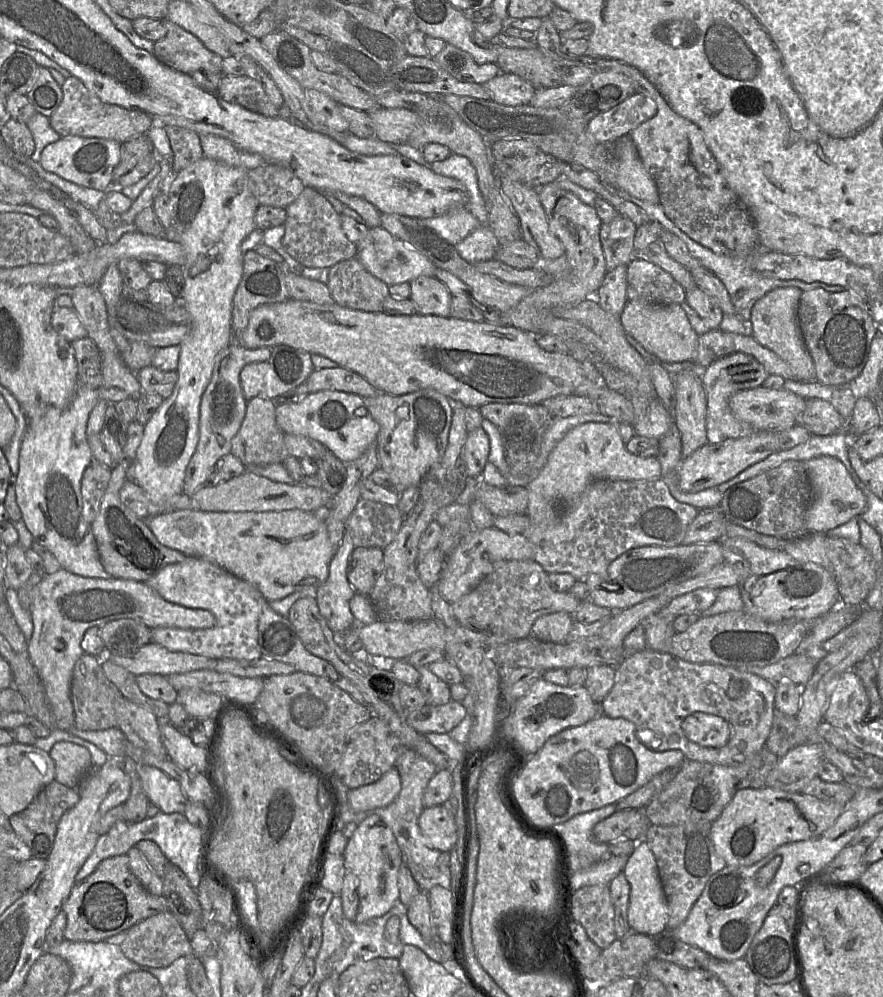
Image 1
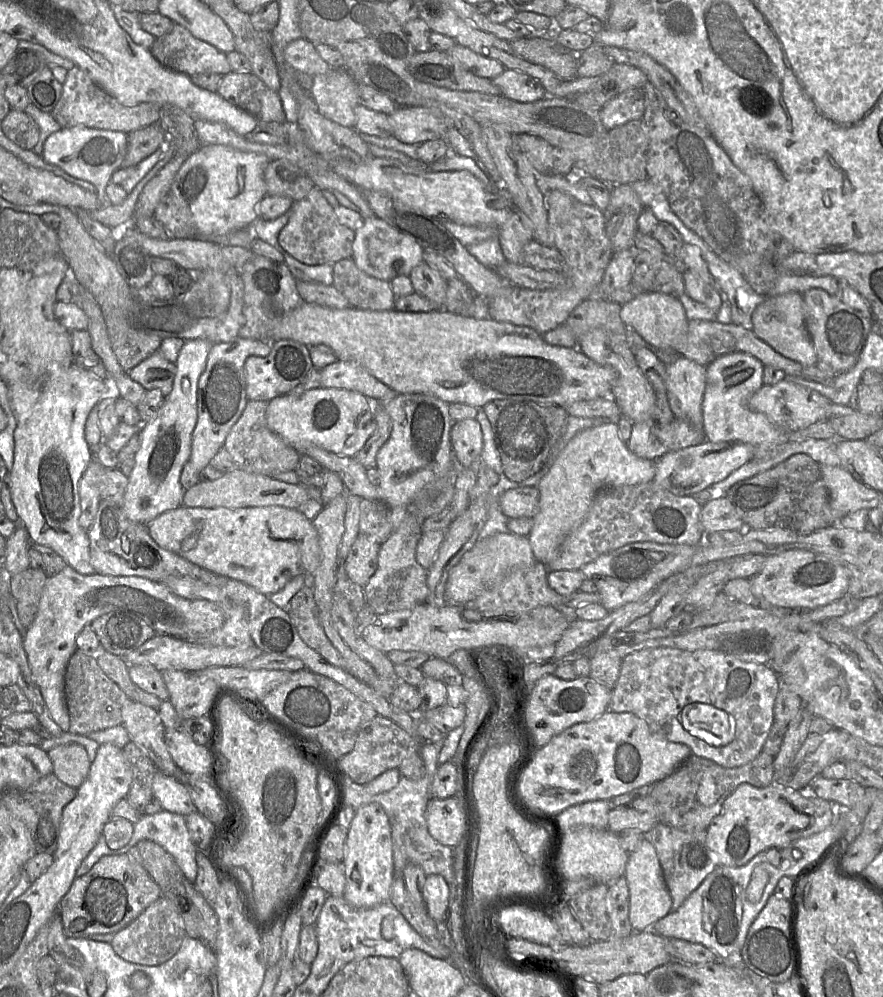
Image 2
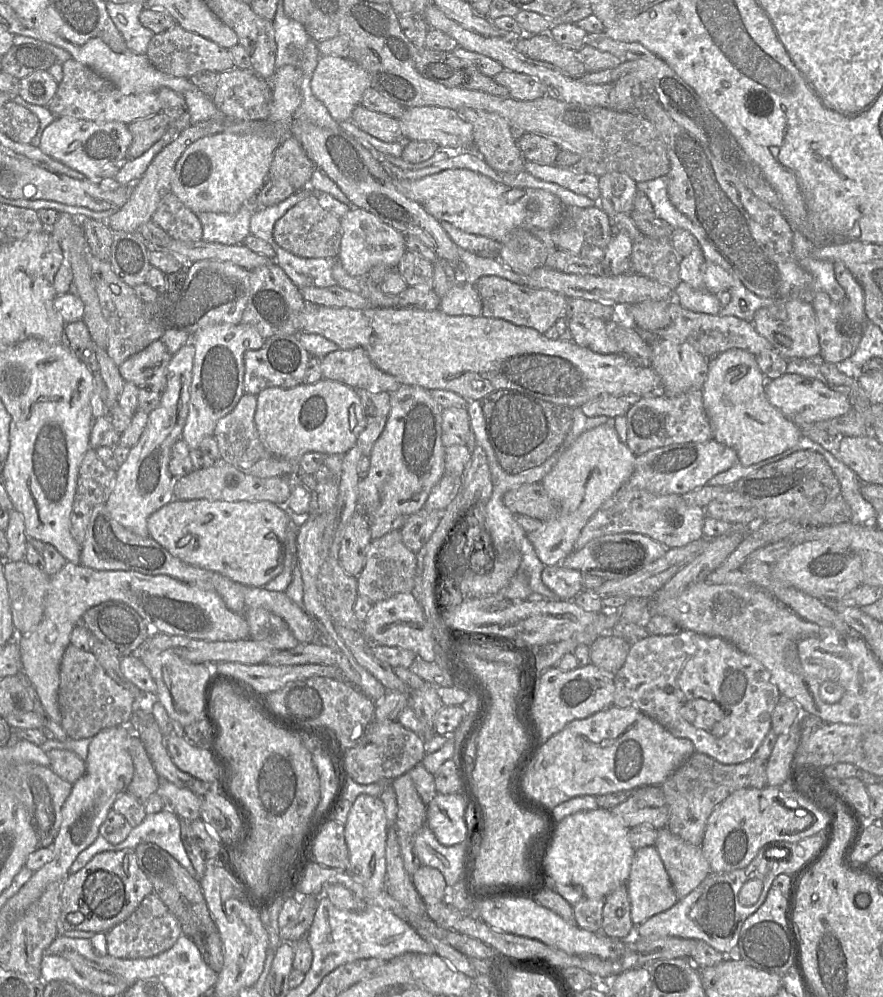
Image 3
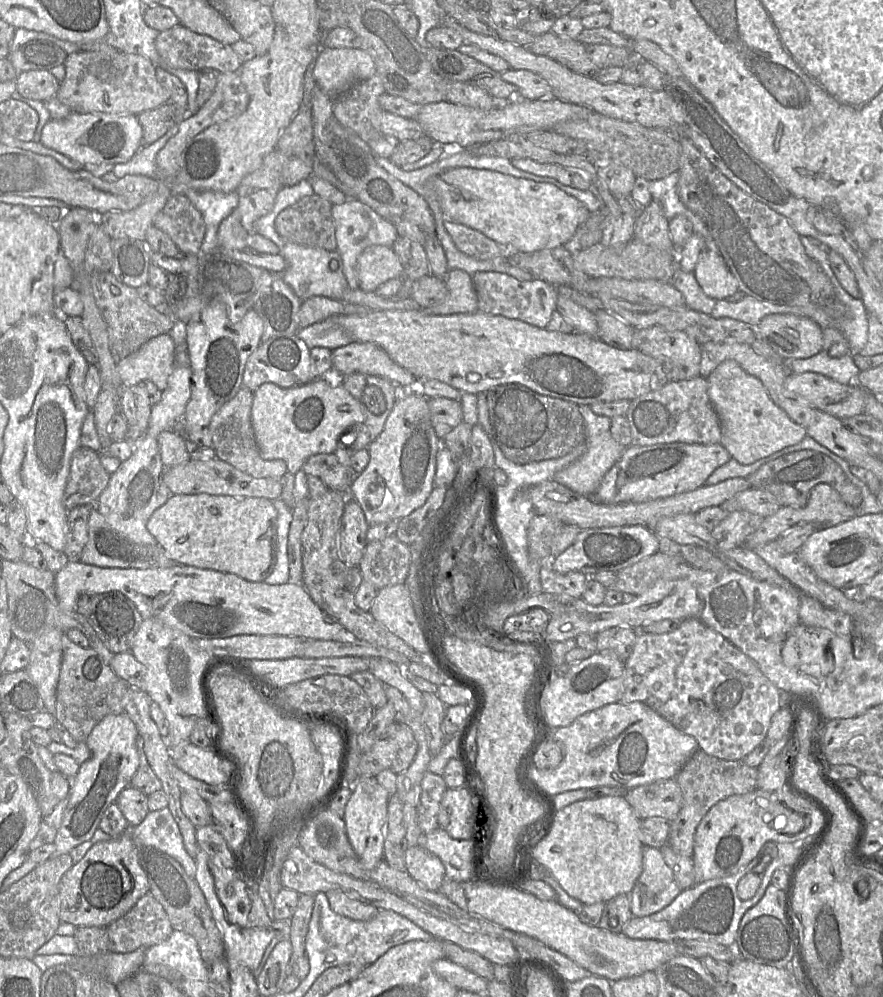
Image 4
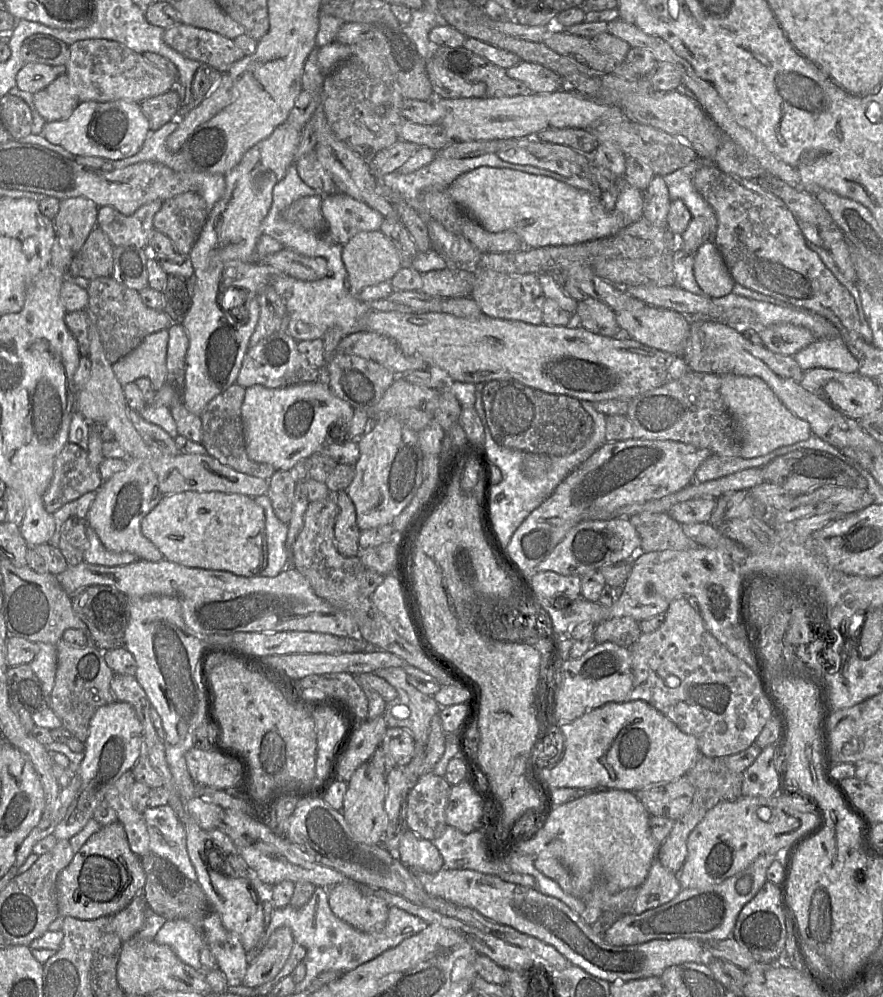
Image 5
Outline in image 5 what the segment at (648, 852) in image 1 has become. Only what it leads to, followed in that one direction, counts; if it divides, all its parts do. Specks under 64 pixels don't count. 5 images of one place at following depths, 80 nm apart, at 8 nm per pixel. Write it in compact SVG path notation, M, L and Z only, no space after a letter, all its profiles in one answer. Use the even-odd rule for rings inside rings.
M655 858L646 879L638 887L638 895L632 907L632 913L641 914L663 905L682 890L678 875L664 867L658 858Z

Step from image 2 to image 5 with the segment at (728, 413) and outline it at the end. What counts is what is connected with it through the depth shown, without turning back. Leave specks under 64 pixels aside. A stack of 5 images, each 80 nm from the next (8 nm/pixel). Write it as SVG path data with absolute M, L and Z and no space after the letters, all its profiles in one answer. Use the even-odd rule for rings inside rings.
M721 375L721 395L740 437L741 458L764 456L777 448L807 440L812 435L809 423L790 412L761 378Z

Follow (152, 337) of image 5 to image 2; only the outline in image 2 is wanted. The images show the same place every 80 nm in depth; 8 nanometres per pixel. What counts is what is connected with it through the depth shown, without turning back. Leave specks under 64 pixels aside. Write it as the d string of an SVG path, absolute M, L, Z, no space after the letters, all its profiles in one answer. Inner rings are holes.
M159 349L127 372L145 391L157 389L164 397L172 390L175 373L175 364L166 360Z

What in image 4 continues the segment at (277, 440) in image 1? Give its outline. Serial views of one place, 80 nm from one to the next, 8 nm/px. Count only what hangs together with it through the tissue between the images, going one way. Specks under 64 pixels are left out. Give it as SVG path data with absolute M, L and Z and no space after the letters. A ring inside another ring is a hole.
M242 386L237 394L212 416L208 425L215 456L254 478L280 479L287 471L283 460L264 460L257 447L251 424L253 392Z

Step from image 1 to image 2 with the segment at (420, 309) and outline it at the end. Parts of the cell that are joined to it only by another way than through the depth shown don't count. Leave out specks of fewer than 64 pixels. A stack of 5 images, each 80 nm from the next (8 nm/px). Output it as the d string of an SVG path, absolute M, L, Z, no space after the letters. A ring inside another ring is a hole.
M426 262L414 267L410 274L414 292L428 299L435 309L442 309L447 292L447 281L440 274L431 269Z

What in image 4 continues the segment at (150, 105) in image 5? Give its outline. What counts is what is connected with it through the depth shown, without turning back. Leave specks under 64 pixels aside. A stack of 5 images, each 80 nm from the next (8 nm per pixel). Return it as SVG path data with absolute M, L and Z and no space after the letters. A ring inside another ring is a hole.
M171 102L143 111L137 117L143 130L142 145L157 141L176 123L176 111Z

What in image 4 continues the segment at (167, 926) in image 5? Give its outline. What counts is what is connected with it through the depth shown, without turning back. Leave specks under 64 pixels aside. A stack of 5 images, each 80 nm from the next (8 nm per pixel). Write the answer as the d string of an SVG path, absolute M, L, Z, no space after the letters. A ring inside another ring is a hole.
M174 930L167 940L148 948L141 970L147 972L149 965L175 969L189 980L209 981L208 969L196 940L183 931Z

